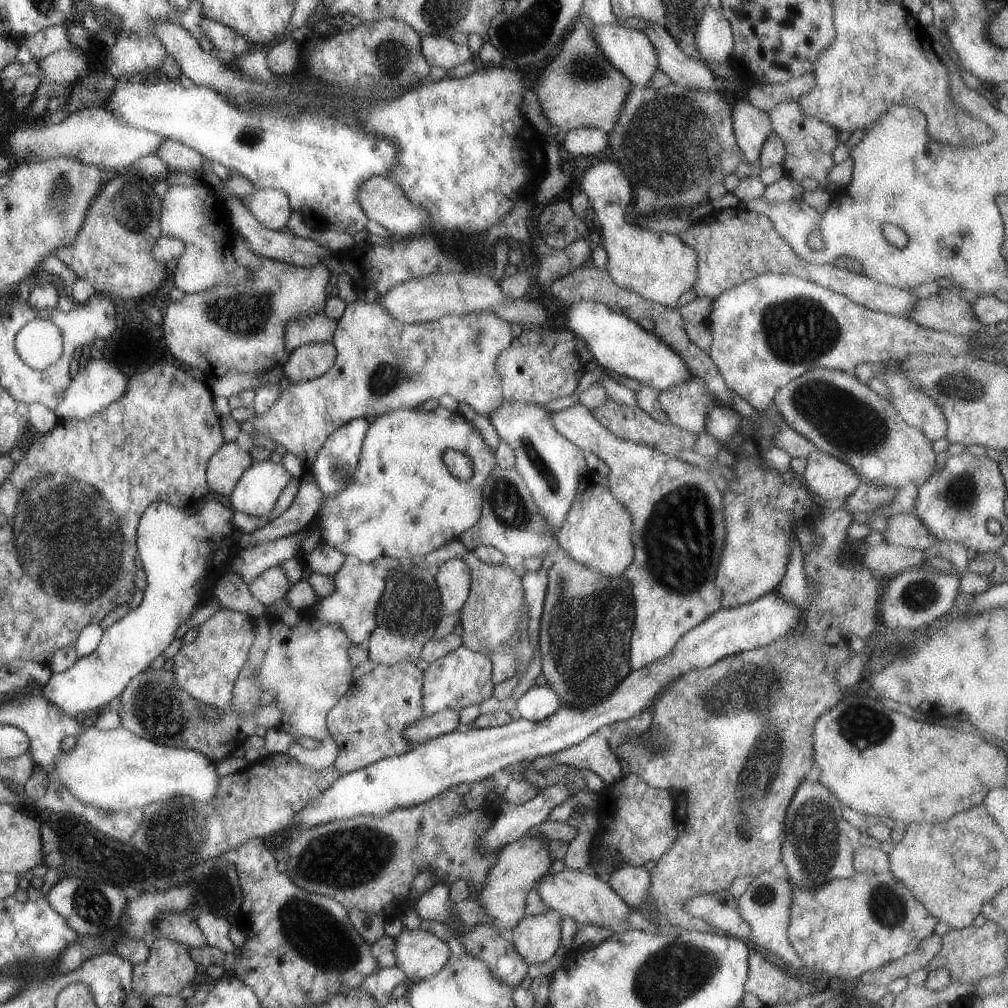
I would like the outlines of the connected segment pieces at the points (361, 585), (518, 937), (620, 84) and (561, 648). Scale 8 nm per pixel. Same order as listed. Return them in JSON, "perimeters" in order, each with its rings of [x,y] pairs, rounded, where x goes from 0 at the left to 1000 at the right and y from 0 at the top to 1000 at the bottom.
{"perimeters":[[[[343,551],[337,565],[330,571],[331,587],[323,593],[314,595],[310,603],[312,611],[322,618],[337,622],[351,639],[364,635],[373,623],[373,603],[383,589],[383,572],[373,566],[372,561],[362,559],[349,551]]],[[[550,902],[535,909],[518,911],[509,921],[508,937],[524,957],[538,956],[550,948],[557,938],[557,911]]],[[[576,20],[571,26],[569,22],[558,48],[550,52],[550,61],[544,63],[530,87],[540,110],[539,115],[546,119],[550,130],[583,126],[604,132],[611,125],[625,91],[625,79],[599,56],[587,31],[589,24],[583,20]]],[[[560,548],[546,563],[543,580],[534,636],[538,669],[543,673],[544,681],[558,693],[558,701],[588,699],[603,690],[626,666],[623,648],[630,607],[625,579],[619,573],[589,567]]]]}

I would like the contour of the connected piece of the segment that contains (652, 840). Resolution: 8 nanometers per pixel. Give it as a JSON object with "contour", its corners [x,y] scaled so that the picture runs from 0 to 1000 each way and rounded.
{"contour":[[[620,767],[611,778],[601,779],[594,789],[591,808],[595,812],[601,839],[597,837],[595,843],[591,843],[591,851],[586,853],[585,858],[590,861],[591,867],[597,867],[600,871],[600,868],[608,863],[604,856],[594,855],[597,847],[611,846],[617,849],[619,857],[639,860],[644,853],[651,855],[661,847],[673,831],[674,823],[671,822],[673,796],[668,794],[662,784],[641,778],[632,768]]]}

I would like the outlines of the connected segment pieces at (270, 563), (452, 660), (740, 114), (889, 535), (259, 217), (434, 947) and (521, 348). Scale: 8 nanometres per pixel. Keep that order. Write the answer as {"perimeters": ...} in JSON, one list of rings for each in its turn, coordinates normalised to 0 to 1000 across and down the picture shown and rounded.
{"perimeters":[[[[296,529],[254,541],[248,545],[236,547],[236,551],[228,557],[228,566],[236,568],[247,580],[260,567],[270,563],[278,563],[291,552],[296,553],[300,535]]],[[[459,639],[444,649],[426,658],[420,667],[419,700],[420,709],[429,710],[440,703],[456,706],[467,698],[476,698],[488,691],[488,664],[484,651],[463,644]]],[[[727,99],[727,132],[737,159],[753,164],[758,142],[767,132],[761,110],[750,107],[743,99]]],[[[905,508],[903,510],[892,510],[880,514],[881,524],[876,529],[881,539],[896,543],[918,546],[930,536],[926,530],[916,521],[912,512]]],[[[253,187],[246,194],[234,195],[261,225],[279,229],[291,206],[286,193],[276,188]]],[[[402,922],[392,932],[391,946],[395,960],[399,961],[405,971],[421,972],[438,962],[451,945],[451,937],[437,932],[427,924]]],[[[522,324],[491,359],[499,395],[541,404],[550,395],[565,393],[583,368],[571,353],[571,335],[562,326]]]]}

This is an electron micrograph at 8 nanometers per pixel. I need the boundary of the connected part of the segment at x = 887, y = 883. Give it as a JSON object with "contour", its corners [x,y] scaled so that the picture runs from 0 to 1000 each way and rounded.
{"contour":[[[882,863],[876,866],[849,865],[845,871],[828,872],[813,882],[801,882],[785,874],[783,876],[787,881],[781,919],[783,936],[804,962],[822,965],[835,972],[849,974],[857,964],[903,946],[917,931],[926,926],[931,915]]]}

